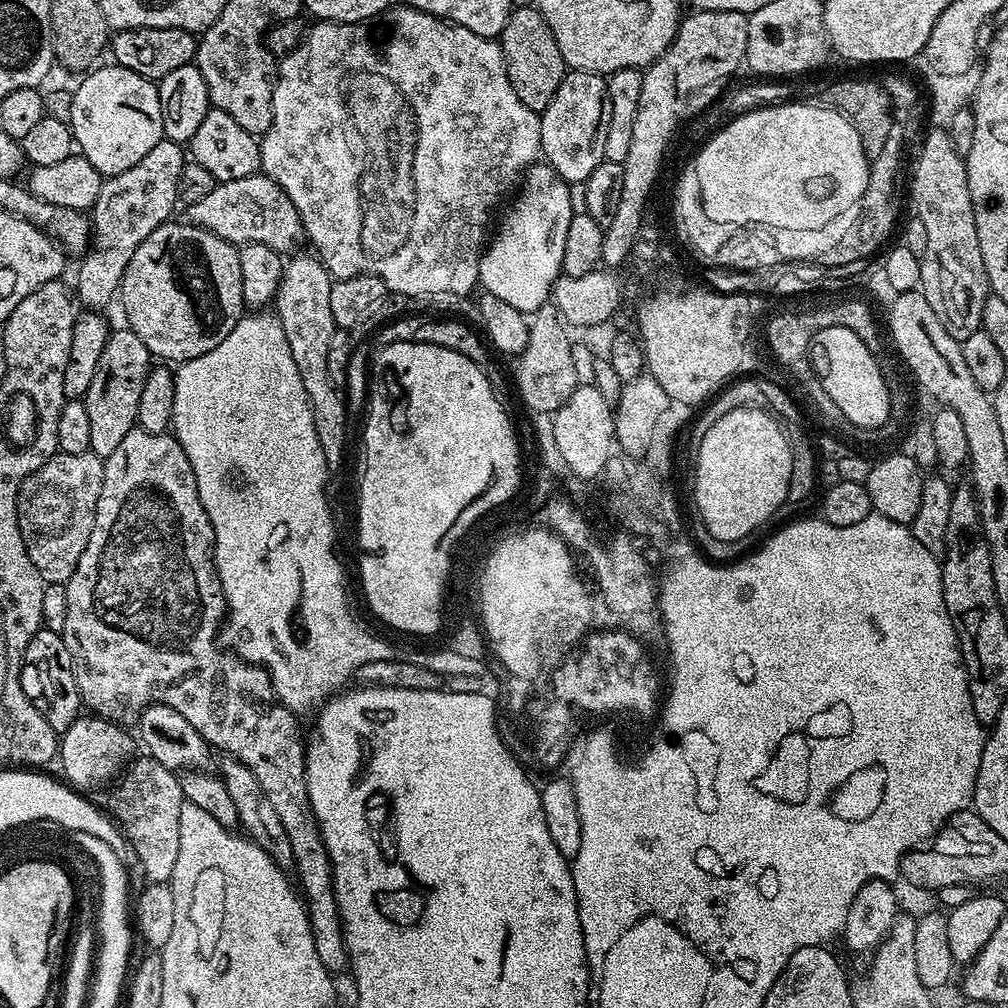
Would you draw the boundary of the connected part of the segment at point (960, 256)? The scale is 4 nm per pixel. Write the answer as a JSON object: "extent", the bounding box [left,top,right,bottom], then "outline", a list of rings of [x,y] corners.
{"extent":[912,131,990,341],"outline":[[[947,131],[932,132],[924,140],[916,161],[912,164],[912,204],[916,207],[915,219],[921,220],[926,226],[926,250],[920,257],[920,287],[919,291],[924,293],[926,302],[930,302],[930,310],[938,314],[942,326],[958,341],[964,341],[982,328],[982,306],[986,306],[986,298],[990,295],[988,287],[988,275],[986,274],[986,262],[982,262],[982,246],[978,246],[978,226],[974,222],[974,205],[970,198],[970,186],[968,185],[968,166],[965,157],[959,156],[954,150],[954,142],[948,137]]]}

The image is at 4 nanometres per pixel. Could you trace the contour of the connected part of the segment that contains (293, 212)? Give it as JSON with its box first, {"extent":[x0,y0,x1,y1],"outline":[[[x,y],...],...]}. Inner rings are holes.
{"extent":[187,174,305,254],"outline":[[[257,174],[246,178],[234,178],[233,180],[222,180],[216,183],[214,190],[206,194],[199,202],[187,205],[187,223],[196,224],[200,228],[210,230],[218,234],[226,242],[237,246],[246,244],[265,244],[270,250],[281,254],[292,254],[297,251],[296,243],[305,239],[304,223],[300,220],[298,210],[294,208],[294,202],[286,196],[286,190],[278,186],[269,176]]]}

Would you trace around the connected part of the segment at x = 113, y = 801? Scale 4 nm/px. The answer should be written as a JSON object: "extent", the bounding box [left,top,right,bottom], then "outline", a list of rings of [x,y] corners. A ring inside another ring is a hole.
{"extent":[107,754,186,884],"outline":[[[147,754],[141,757],[133,759],[111,785],[107,811],[134,846],[149,884],[166,884],[174,874],[174,862],[178,862],[178,817],[186,801],[177,773]]]}

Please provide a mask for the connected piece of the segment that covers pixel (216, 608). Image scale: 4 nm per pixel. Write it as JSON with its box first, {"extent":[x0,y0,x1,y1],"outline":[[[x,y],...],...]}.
{"extent":[62,426,350,974],"outline":[[[139,426],[132,428],[130,434],[126,434],[126,438],[122,438],[118,450],[114,450],[114,454],[110,454],[104,460],[104,481],[102,482],[102,494],[98,494],[98,506],[94,514],[94,530],[90,534],[90,542],[86,542],[86,550],[82,550],[82,558],[78,558],[78,566],[74,570],[74,574],[66,584],[66,626],[62,635],[73,661],[80,667],[76,681],[83,707],[89,713],[121,726],[132,726],[140,719],[149,704],[165,704],[178,710],[178,714],[182,714],[182,718],[186,718],[186,722],[190,722],[190,726],[194,726],[194,730],[198,730],[200,737],[213,749],[221,748],[219,750],[221,753],[238,758],[238,762],[242,762],[242,766],[246,766],[255,774],[262,790],[266,790],[266,798],[270,798],[270,802],[282,822],[282,827],[286,830],[286,838],[290,838],[290,850],[294,850],[292,865],[294,874],[296,872],[300,878],[298,888],[308,909],[308,921],[314,934],[314,950],[318,950],[318,958],[321,960],[322,966],[326,966],[328,972],[339,974],[343,968],[345,971],[349,967],[350,957],[348,948],[344,945],[344,923],[340,920],[336,891],[332,881],[332,860],[328,856],[320,827],[314,818],[314,810],[306,786],[306,736],[304,740],[303,734],[300,733],[300,724],[296,721],[299,720],[297,713],[278,703],[276,692],[272,688],[272,679],[269,678],[266,669],[261,668],[259,664],[249,664],[248,661],[240,659],[239,656],[225,650],[218,643],[220,629],[226,619],[226,605],[224,590],[216,573],[215,538],[210,518],[200,501],[194,470],[190,466],[190,458],[186,458],[186,450],[182,450],[175,435],[169,434],[167,431],[148,433],[146,429]]]}

